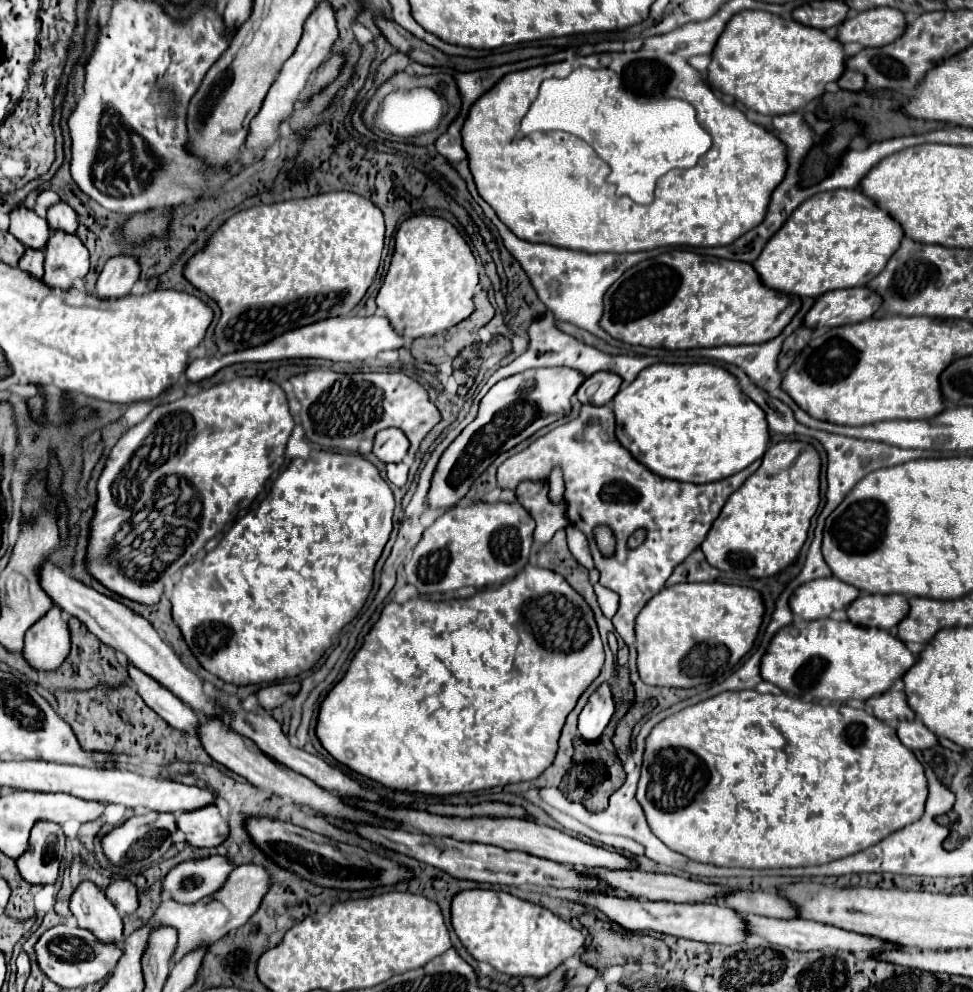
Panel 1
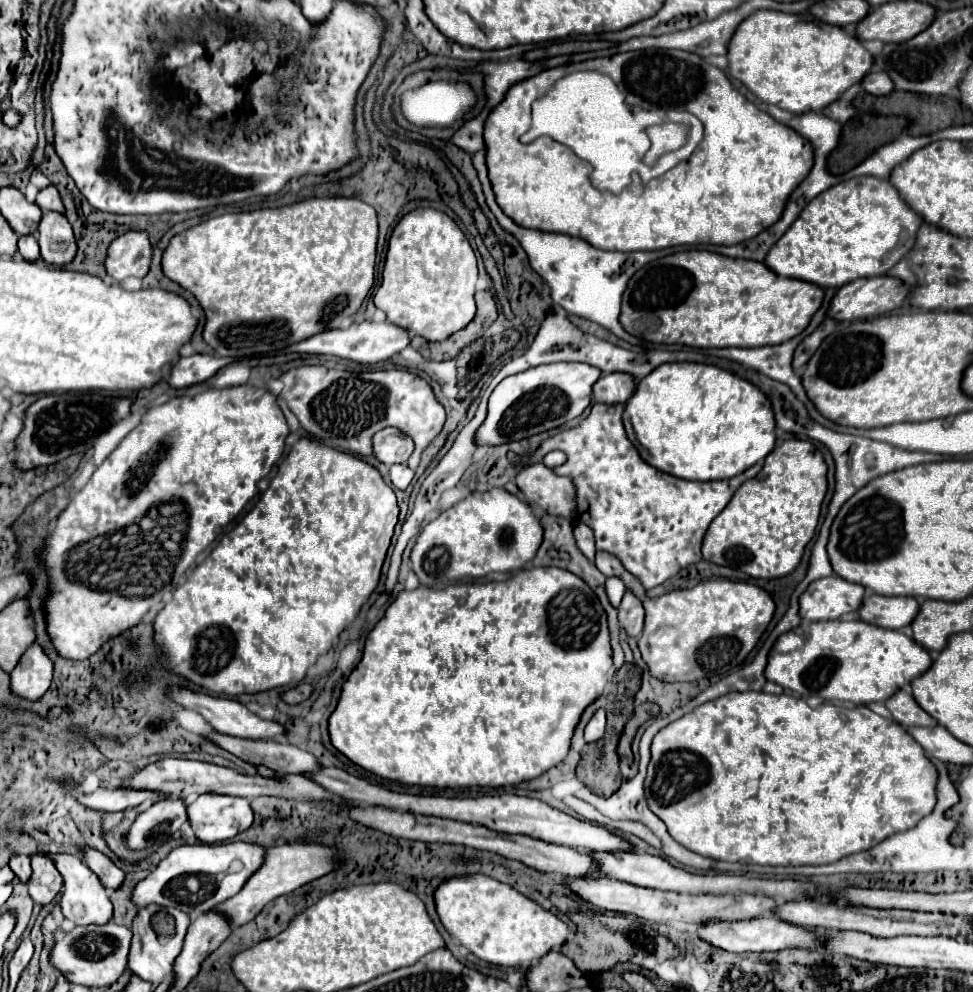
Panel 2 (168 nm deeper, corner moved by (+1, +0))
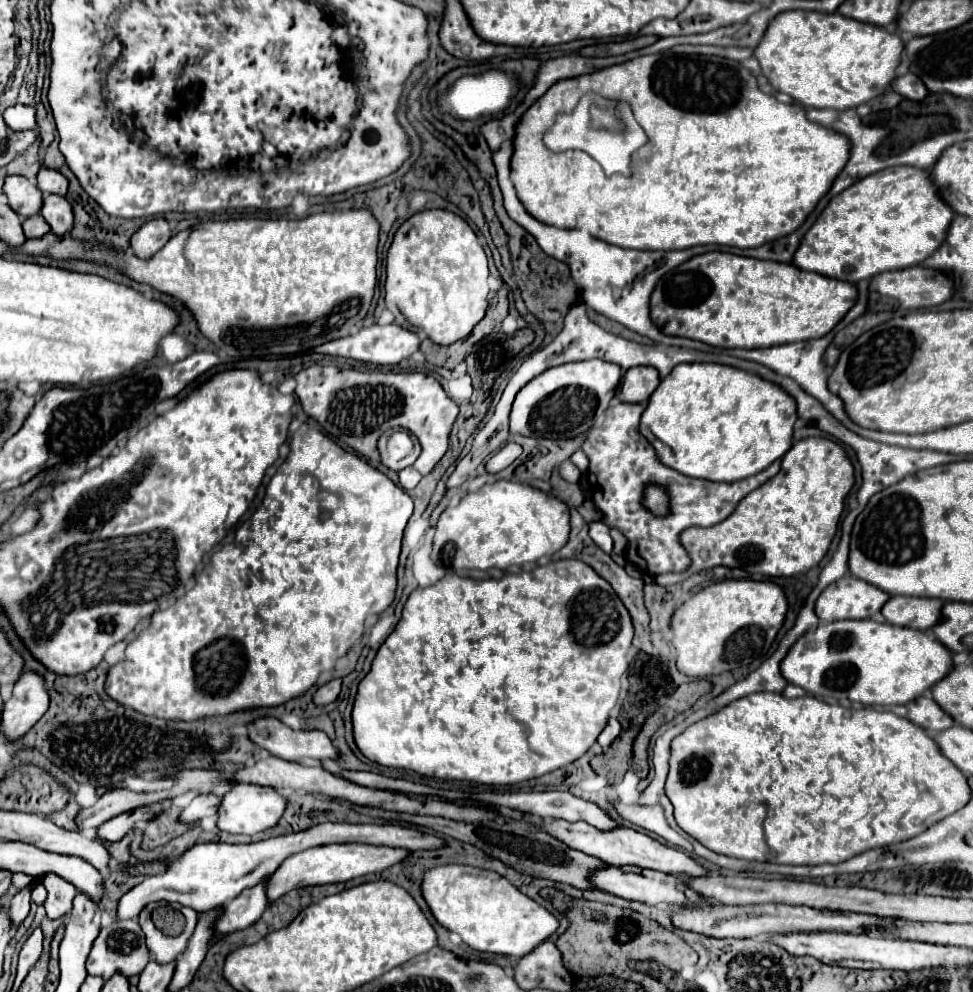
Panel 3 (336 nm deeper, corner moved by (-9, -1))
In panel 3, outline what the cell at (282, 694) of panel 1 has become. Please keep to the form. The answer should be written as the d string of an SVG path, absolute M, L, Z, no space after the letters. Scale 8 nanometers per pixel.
M332 679L330 683L318 687L318 691L314 693L314 703L316 705L332 703L338 697L338 693L340 693L340 685L342 685L342 679Z

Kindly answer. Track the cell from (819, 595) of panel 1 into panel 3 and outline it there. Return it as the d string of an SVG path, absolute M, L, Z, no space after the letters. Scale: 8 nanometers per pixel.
M846 575L826 587L816 601L816 615L820 621L838 619L866 619L882 609L888 601L888 593L882 589Z

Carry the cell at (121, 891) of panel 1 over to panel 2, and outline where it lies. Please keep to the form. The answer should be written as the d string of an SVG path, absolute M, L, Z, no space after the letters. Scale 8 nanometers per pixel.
M86 844L86 846L78 846L78 850L80 850L86 866L100 878L100 882L102 882L108 890L116 890L116 888L122 884L124 872L122 872L108 856L104 856L102 852L90 848L88 844Z

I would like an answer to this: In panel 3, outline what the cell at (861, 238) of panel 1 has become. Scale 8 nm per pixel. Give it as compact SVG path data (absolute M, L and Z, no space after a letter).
M890 167L872 173L850 185L842 193L834 195L816 219L816 223L802 237L802 243L794 253L792 263L798 269L814 271L824 277L832 277L846 283L858 283L884 271L906 269L910 265L922 263L930 253L938 249L938 243L944 241L946 229L952 219L954 211L936 195L936 189L928 179L928 171L916 167Z

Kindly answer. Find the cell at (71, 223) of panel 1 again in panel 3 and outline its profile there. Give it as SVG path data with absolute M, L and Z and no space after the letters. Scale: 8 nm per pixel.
M40 169L38 173L38 189L44 193L44 195L62 195L66 197L68 193L68 179L60 173L60 171L54 171L54 169Z

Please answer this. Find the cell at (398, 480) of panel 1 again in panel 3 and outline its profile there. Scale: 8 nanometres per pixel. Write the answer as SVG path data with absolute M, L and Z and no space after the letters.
M406 467L398 475L400 475L400 485L404 489L414 489L420 483L420 479L422 479L422 475L414 467Z

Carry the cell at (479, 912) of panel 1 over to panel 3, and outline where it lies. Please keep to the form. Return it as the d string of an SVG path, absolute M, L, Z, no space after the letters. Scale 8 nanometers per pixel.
M434 867L424 875L422 893L436 921L448 931L458 933L462 941L476 951L522 957L538 947L538 943L544 943L560 927L560 921L548 909L518 891L508 879L478 867Z

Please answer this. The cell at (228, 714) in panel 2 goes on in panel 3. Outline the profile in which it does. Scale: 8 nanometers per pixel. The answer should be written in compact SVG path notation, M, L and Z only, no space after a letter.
M258 717L248 727L248 737L262 749L286 761L336 759L338 751L324 731L290 729L280 719Z

